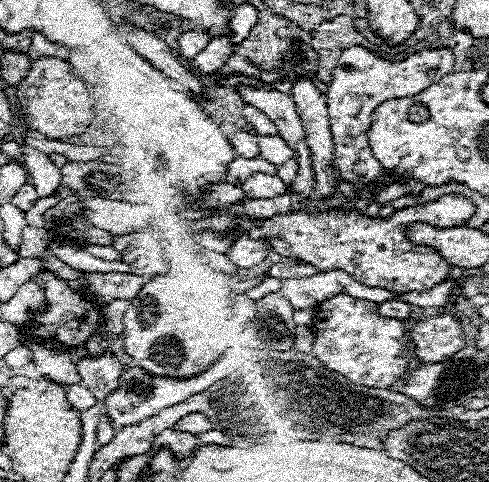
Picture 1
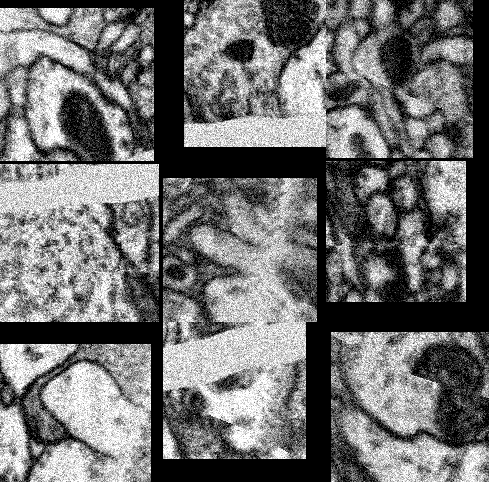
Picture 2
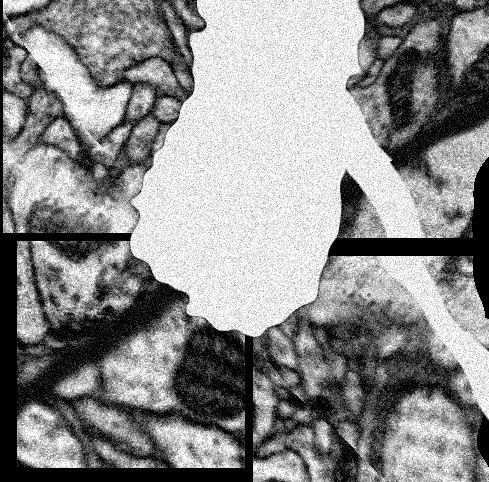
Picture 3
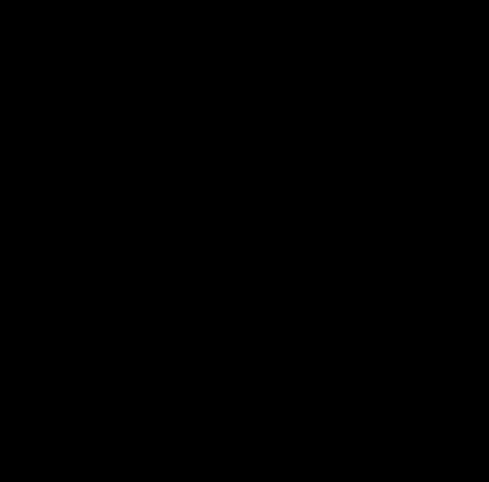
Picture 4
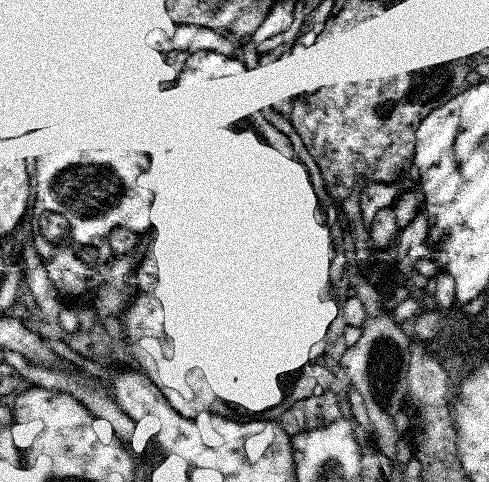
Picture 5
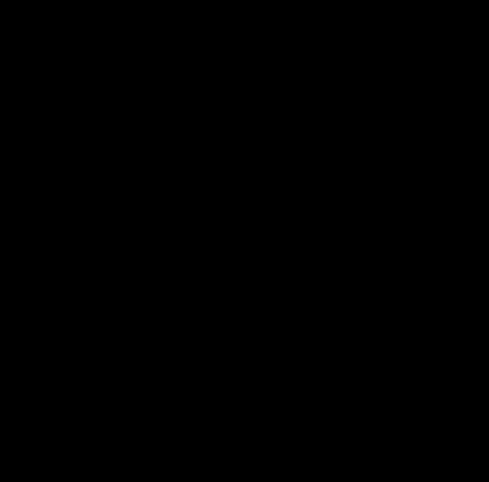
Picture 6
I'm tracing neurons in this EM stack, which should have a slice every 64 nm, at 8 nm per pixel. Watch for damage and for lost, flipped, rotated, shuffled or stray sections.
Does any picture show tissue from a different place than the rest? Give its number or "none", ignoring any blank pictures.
1

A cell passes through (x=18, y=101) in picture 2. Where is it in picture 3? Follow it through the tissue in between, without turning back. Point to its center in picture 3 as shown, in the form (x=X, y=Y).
(x=168, y=110)

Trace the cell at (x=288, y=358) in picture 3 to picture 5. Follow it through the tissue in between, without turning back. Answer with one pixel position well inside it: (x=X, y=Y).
(x=354, y=313)

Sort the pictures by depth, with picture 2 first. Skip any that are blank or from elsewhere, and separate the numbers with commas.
2, 5, 3

